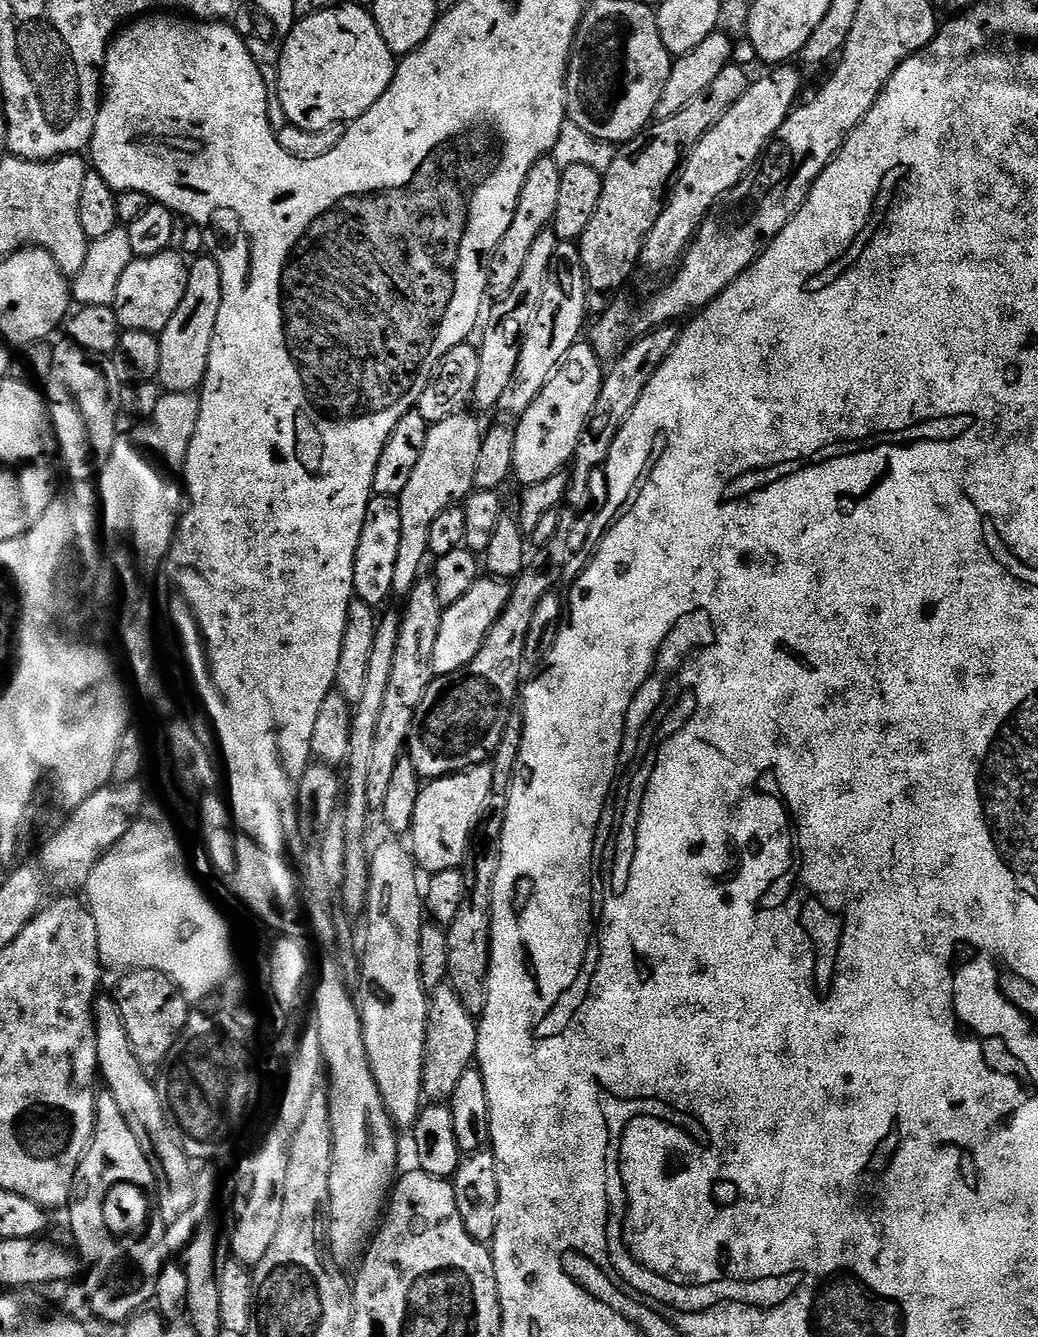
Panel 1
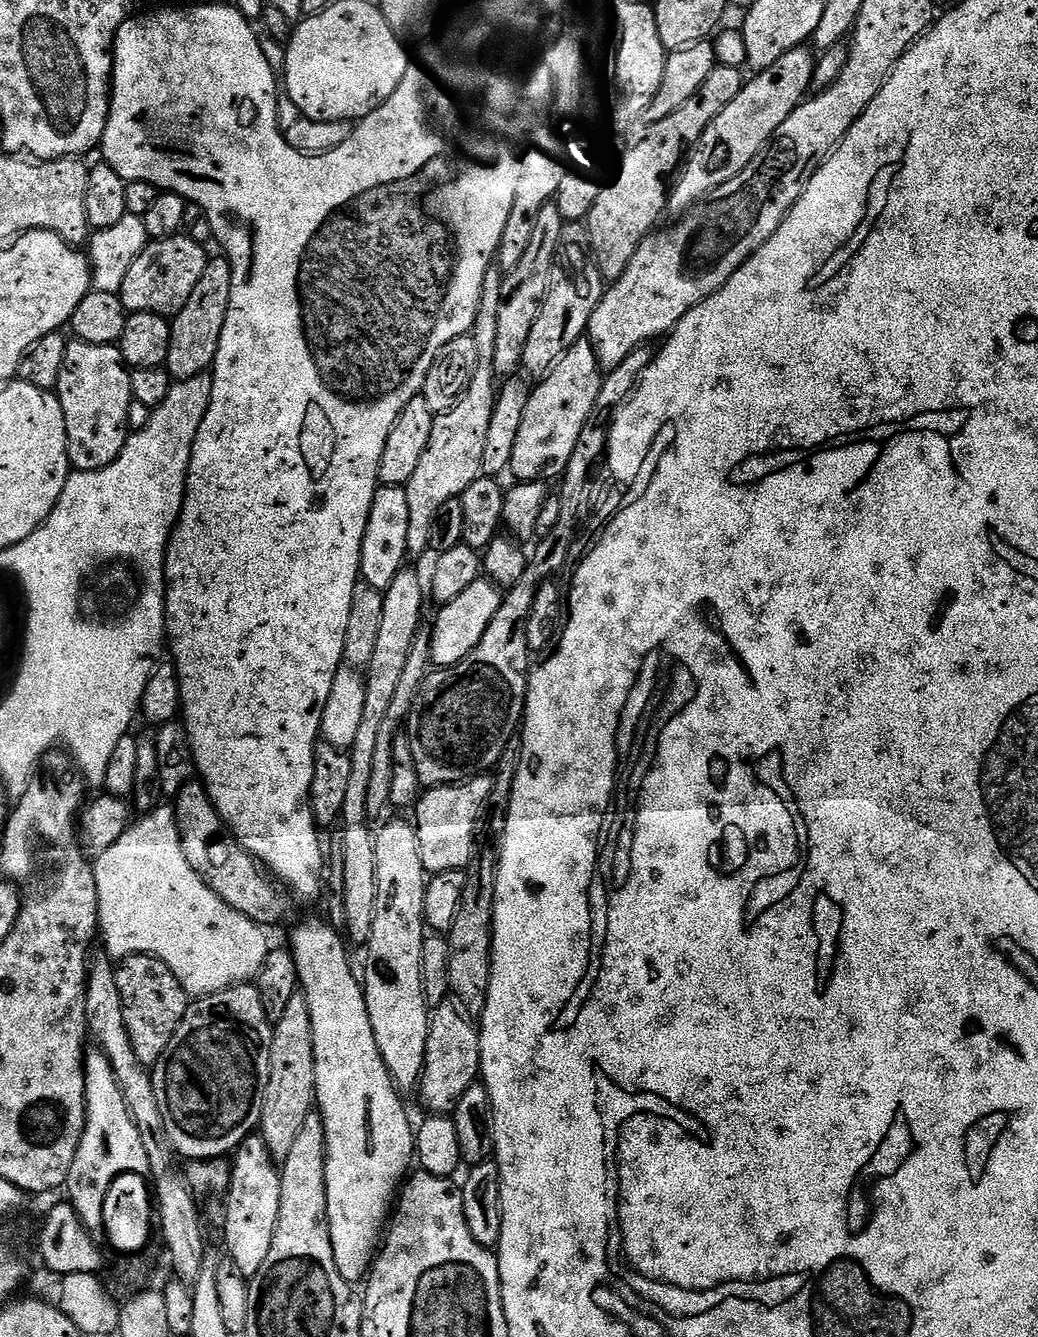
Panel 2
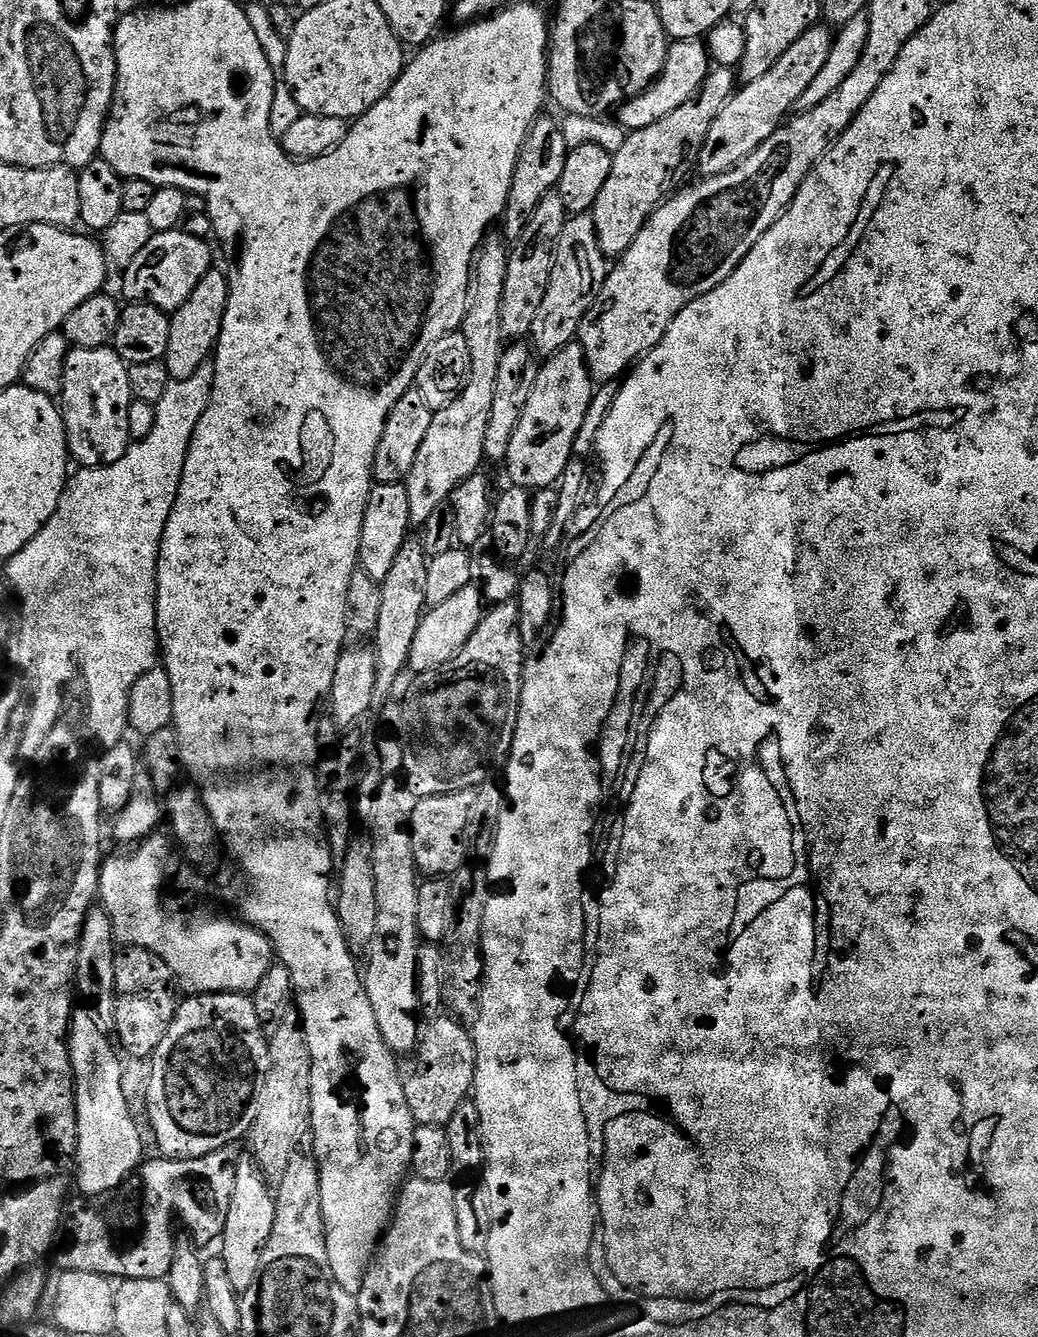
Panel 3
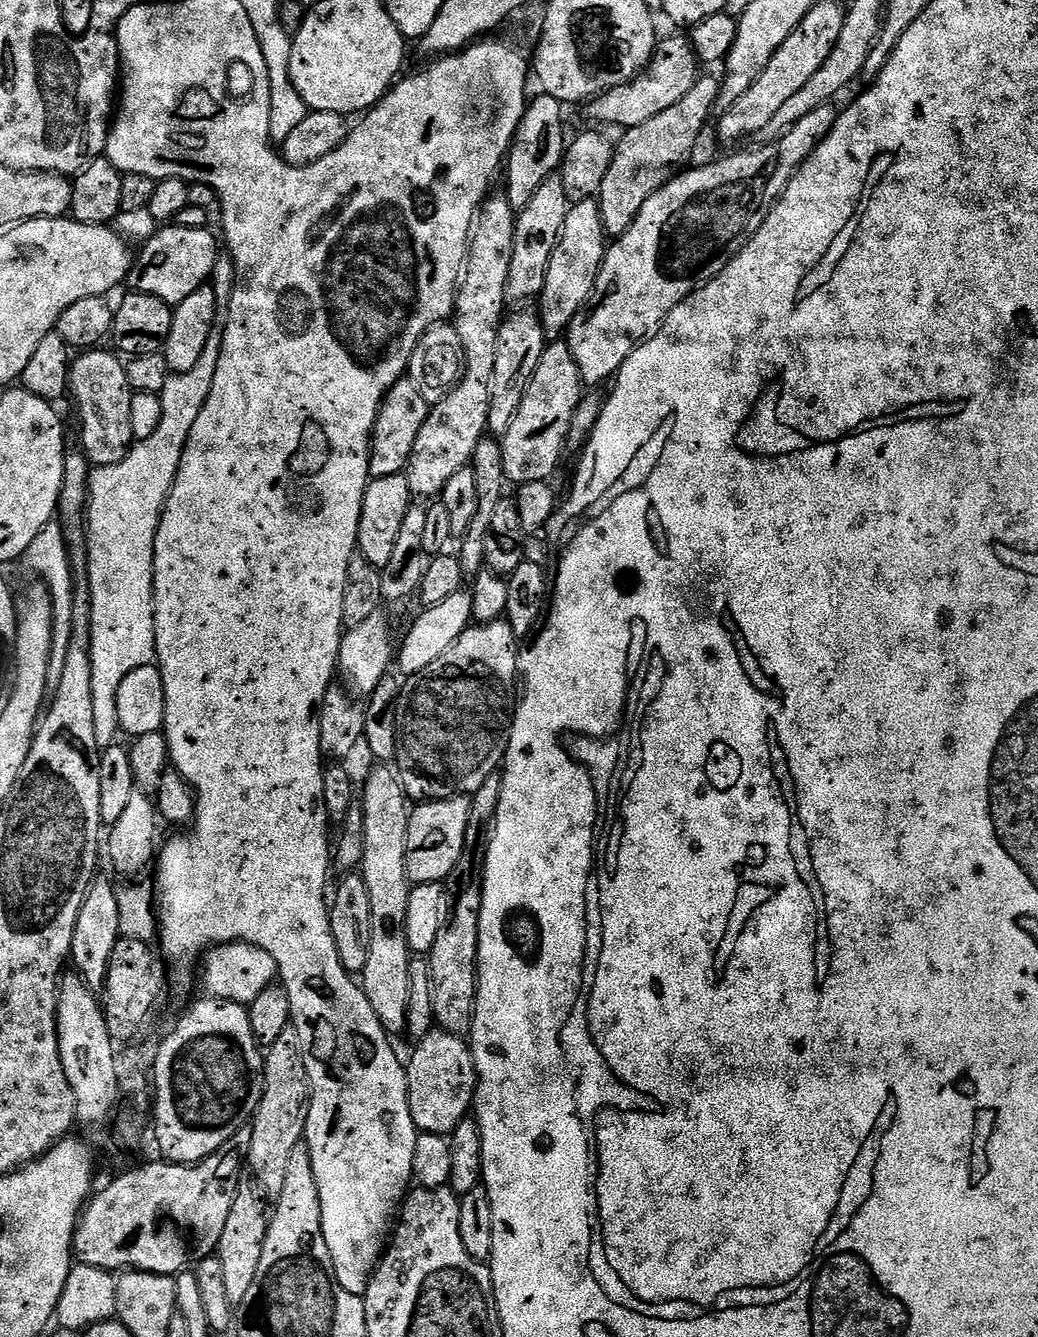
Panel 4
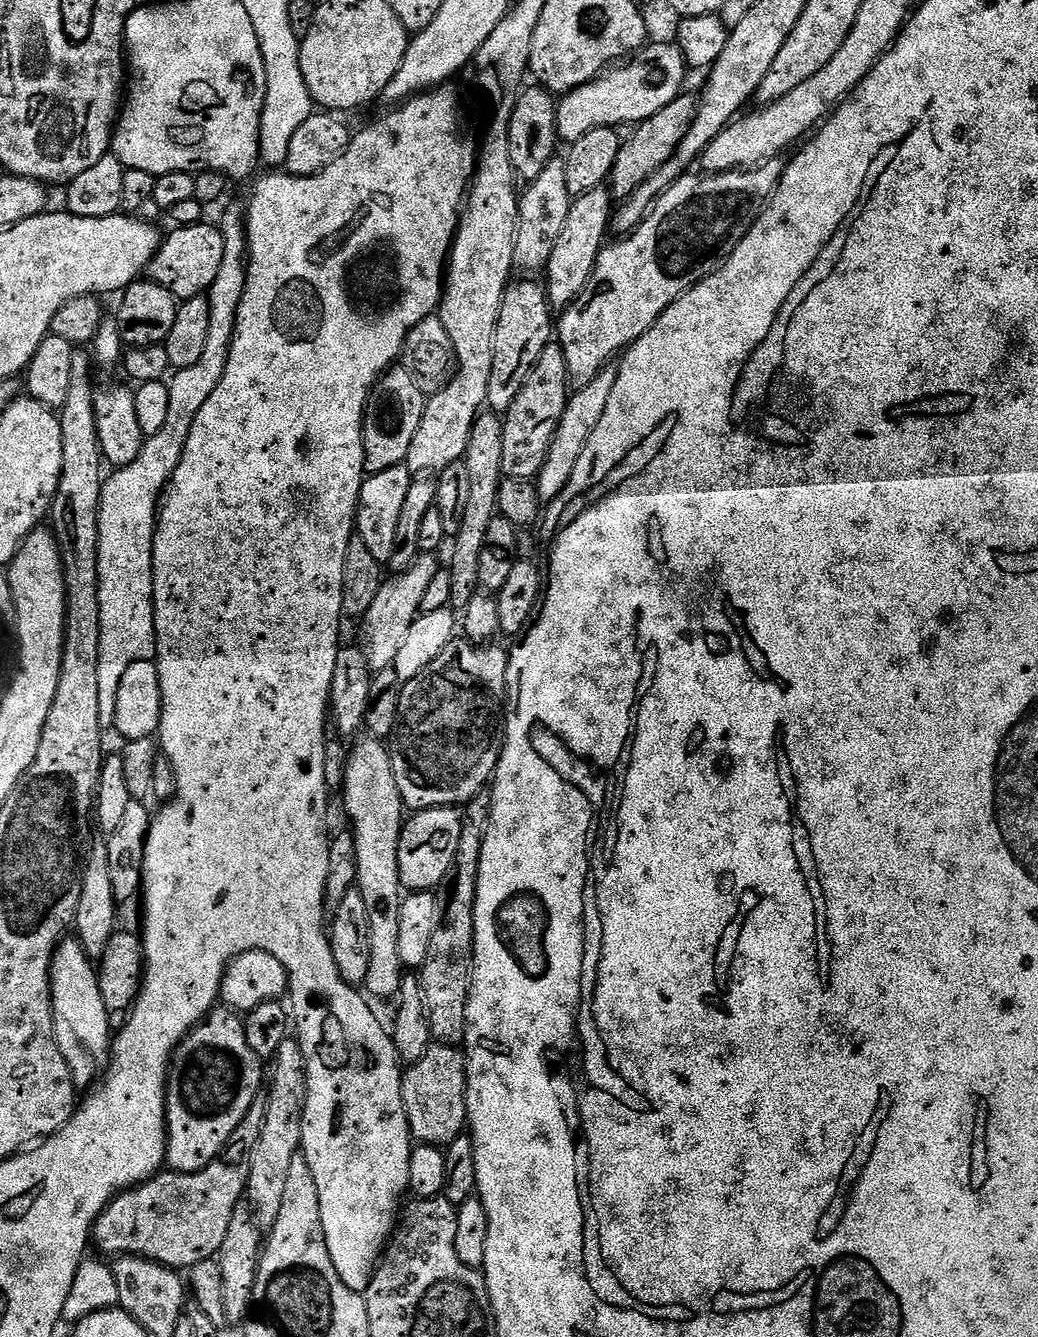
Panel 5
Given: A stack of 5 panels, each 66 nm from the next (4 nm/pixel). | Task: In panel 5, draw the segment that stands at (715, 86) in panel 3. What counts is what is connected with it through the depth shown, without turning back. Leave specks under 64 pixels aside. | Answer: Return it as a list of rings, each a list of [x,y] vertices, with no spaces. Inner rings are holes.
[[[681,94],[670,102],[670,106],[662,106],[654,118],[646,118],[641,124],[631,129],[632,137],[625,139],[618,150],[618,162],[614,162],[610,191],[617,201],[623,202],[635,194],[638,186],[645,184],[649,178],[656,173],[661,166],[672,160],[672,155],[678,150],[682,138],[686,136],[686,130],[696,117],[696,105],[698,103],[695,95]]]

